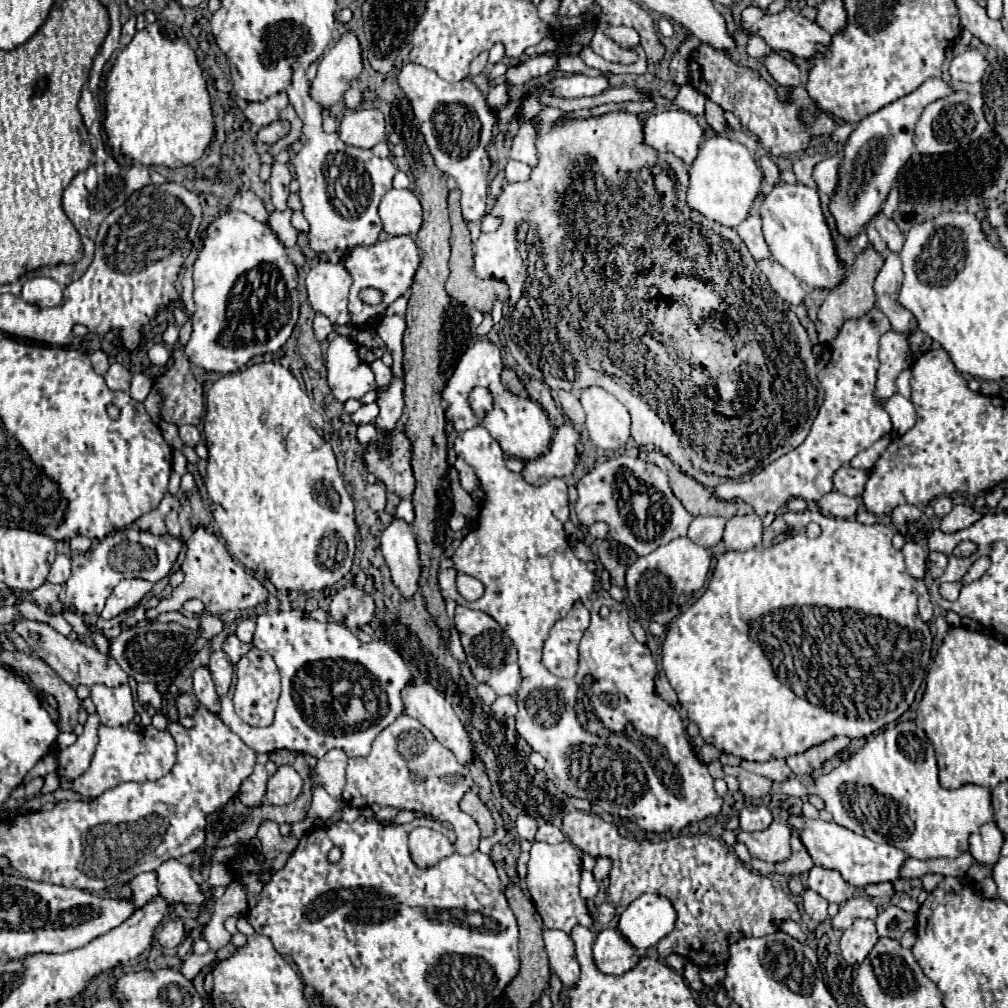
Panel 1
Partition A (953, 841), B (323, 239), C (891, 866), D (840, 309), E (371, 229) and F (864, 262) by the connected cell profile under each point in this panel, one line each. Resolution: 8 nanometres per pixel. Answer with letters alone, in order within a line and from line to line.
A
B E
C
D F

